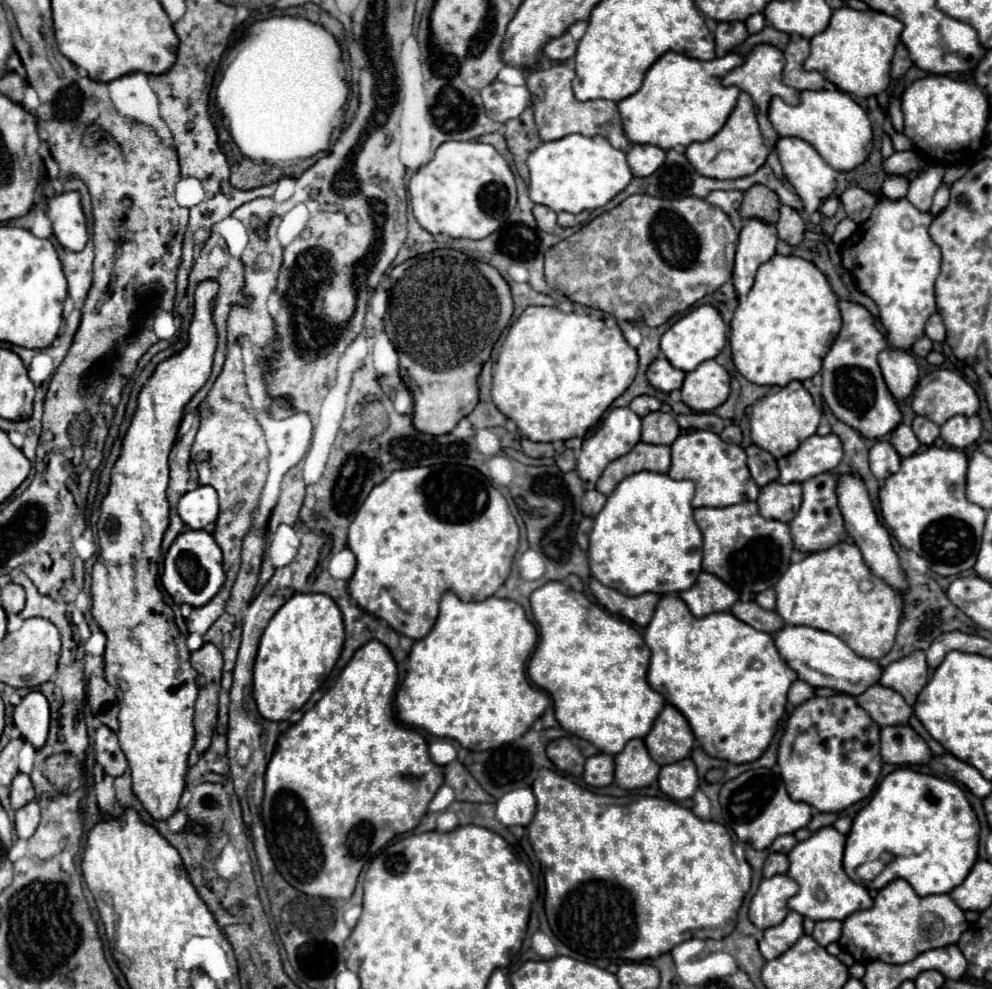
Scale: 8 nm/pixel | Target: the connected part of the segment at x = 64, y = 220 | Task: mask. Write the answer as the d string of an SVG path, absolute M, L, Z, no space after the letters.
M61 193L61 195L55 195L51 201L49 201L49 209L47 209L47 217L51 219L51 225L53 225L53 235L57 237L57 241L65 247L65 249L71 249L71 251L81 251L87 243L87 221L85 221L85 215L81 211L81 201L79 201L79 193Z

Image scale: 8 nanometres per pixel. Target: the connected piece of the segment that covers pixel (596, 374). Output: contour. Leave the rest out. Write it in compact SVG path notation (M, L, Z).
M574 304L571 312L535 305L527 307L509 327L499 361L493 367L491 397L497 409L515 421L521 435L531 441L567 441L585 437L637 375L637 350L625 341L614 317L606 313L594 317L588 313L589 309L580 304Z

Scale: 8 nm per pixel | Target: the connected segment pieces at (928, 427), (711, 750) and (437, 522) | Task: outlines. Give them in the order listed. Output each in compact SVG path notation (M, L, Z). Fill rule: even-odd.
M915 417L911 427L923 445L931 445L939 437L939 425L935 425L933 421L929 421L925 417Z
M661 597L657 609L655 609L655 615L651 619L651 623L647 625L645 629L645 643L649 645L651 649L651 665L649 665L649 671L647 671L647 681L651 685L651 689L655 689L657 693L661 693L665 697L667 703L675 705L689 721L693 733L695 733L695 739L697 743L703 747L703 751L709 755L709 757L717 757L717 759L725 759L733 765L741 765L741 763L751 763L755 759L759 759L763 755L763 751L769 747L769 743L773 741L773 735L777 733L777 725L781 721L781 717L785 715L785 707L787 707L787 689L791 687L791 683L797 679L797 673L783 661L783 657L779 655L779 651L775 649L773 645L773 637L769 633L763 633L763 631L757 631L753 629L751 625L739 621L735 615L731 615L729 611L723 611L723 613L711 613L707 617L693 617L691 611L687 609L685 601L679 599L679 597Z
M413 467L393 471L369 493L349 527L347 547L357 557L349 593L367 613L373 613L397 633L417 641L435 623L445 591L453 591L463 601L485 601L495 595L509 577L517 545L519 527L505 497L477 469L455 467L449 471L439 467Z

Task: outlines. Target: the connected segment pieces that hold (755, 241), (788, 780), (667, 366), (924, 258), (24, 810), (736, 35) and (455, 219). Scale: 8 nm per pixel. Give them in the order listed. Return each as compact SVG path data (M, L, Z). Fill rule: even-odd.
M747 219L739 233L733 283L739 297L745 297L755 281L755 273L761 263L775 255L777 231L775 225L759 219Z
M851 695L813 697L793 709L779 743L777 763L793 801L803 801L817 811L837 813L871 795L879 773L879 725L857 705L857 729L853 725L855 699Z
M657 357L651 363L651 369L647 369L647 379L655 389L661 389L665 393L673 389L681 389L685 373L681 369L675 369L665 357Z
M873 191L877 197L877 205L871 213L871 217L857 227L857 231L841 243L839 253L843 267L847 271L853 271L853 277L859 283L859 291L869 295L881 315L881 323L887 329L887 341L893 349L911 349L913 341L923 337L923 327L929 315L935 313L935 293L933 293L933 283L939 275L939 265L941 265L941 253L939 245L931 241L929 237L929 225L933 221L933 213L929 211L919 211L915 209L907 199L887 199L883 197L881 191Z
M31 801L25 807L21 807L15 813L15 831L17 831L17 837L19 839L29 839L35 833L39 821L41 821L41 815L39 815L37 801Z
M735 21L735 23L719 23L717 29L715 29L717 57L723 57L723 55L735 51L747 37L749 37L749 33L747 33L743 21Z
M447 141L435 157L423 165L409 181L411 209L415 219L431 235L483 239L495 233L517 203L515 177L507 161L493 145L479 141Z

